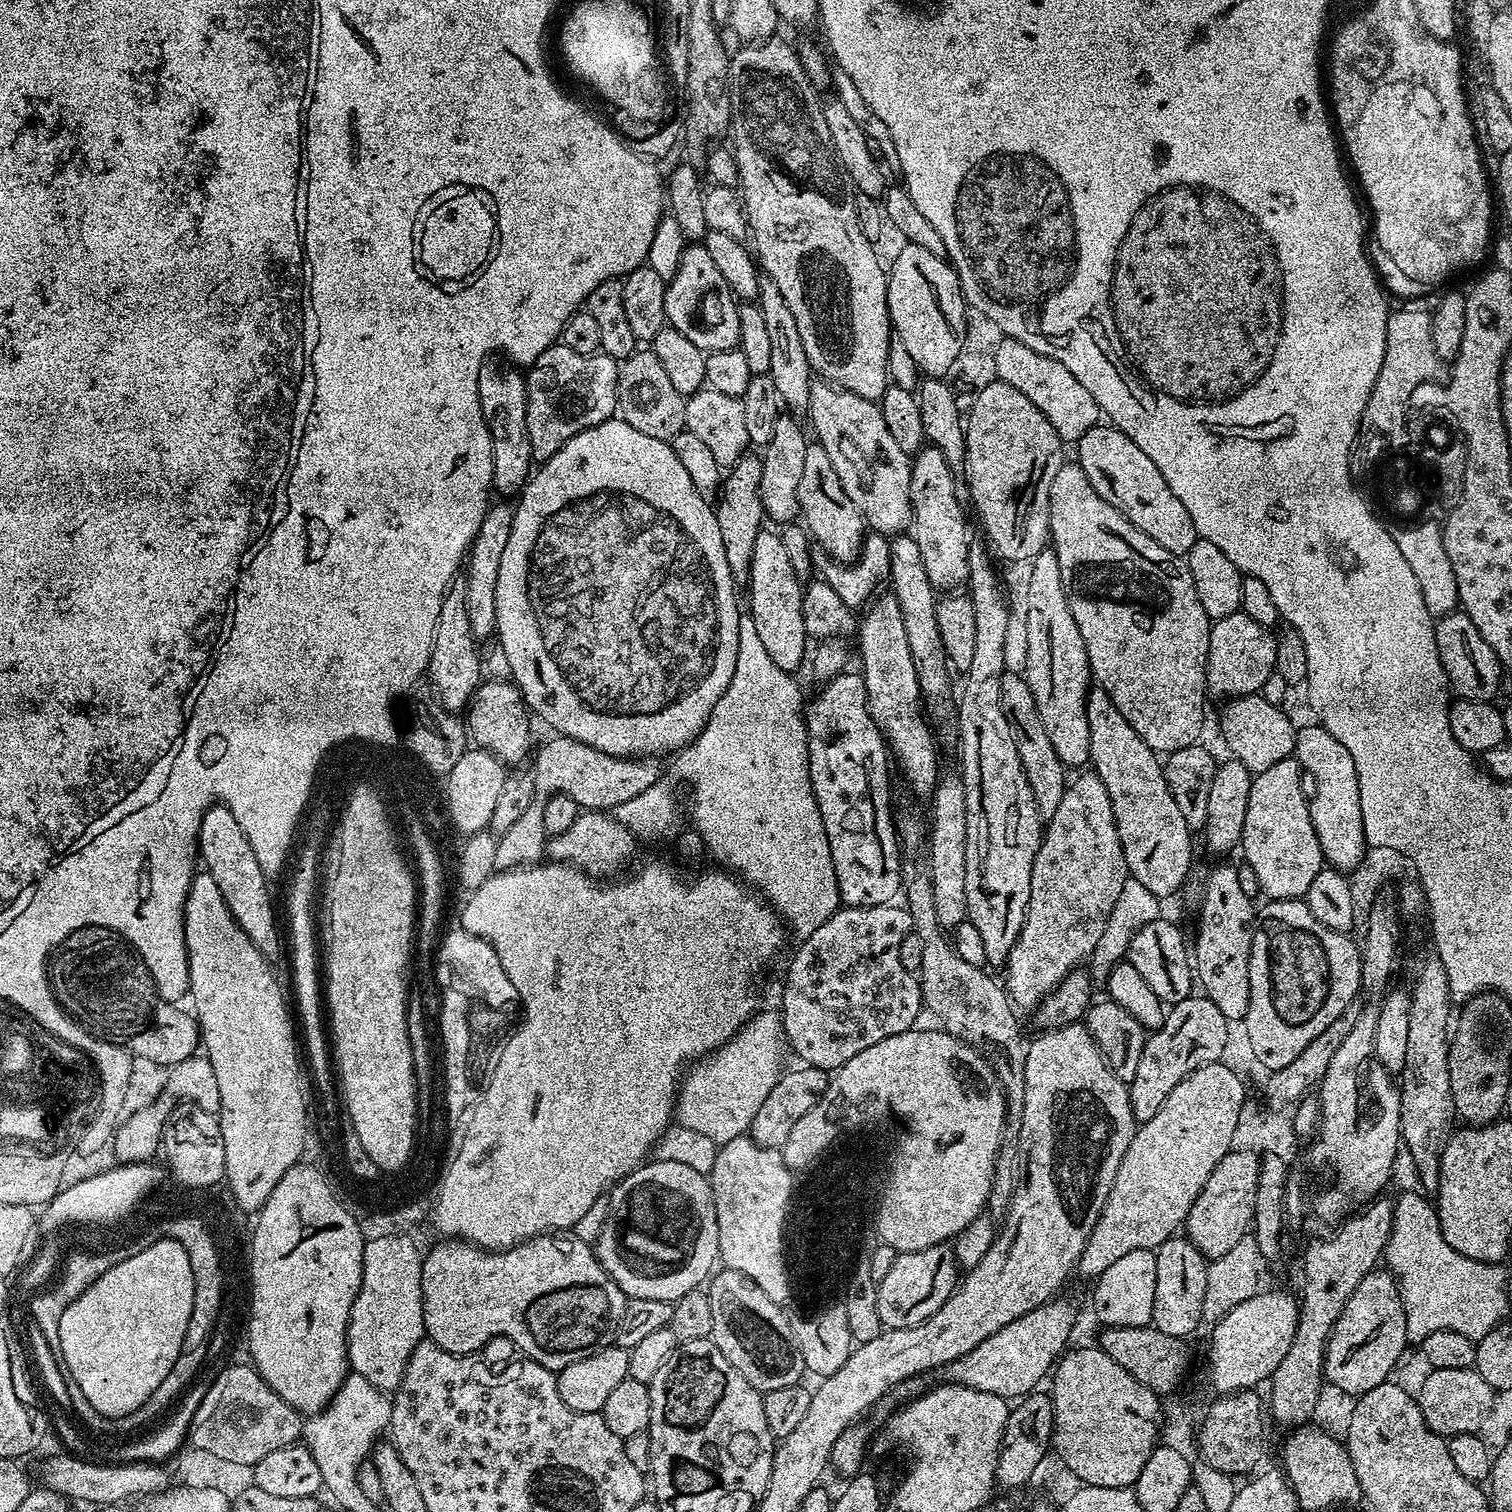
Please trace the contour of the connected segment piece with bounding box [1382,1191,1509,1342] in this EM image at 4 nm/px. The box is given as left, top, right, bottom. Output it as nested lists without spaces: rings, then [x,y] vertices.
[[[1416,1192],[1395,1197],[1392,1229],[1382,1257],[1387,1271],[1396,1279],[1404,1303],[1409,1341],[1423,1342],[1434,1330],[1458,1330],[1458,1334],[1480,1341],[1509,1315],[1508,1276],[1500,1264],[1483,1264],[1466,1258],[1466,1254],[1458,1254],[1442,1238],[1433,1201]]]

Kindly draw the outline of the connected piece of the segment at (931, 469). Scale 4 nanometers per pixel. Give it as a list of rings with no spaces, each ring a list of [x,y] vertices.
[[[932,445],[920,449],[913,457],[911,468],[911,498],[913,508],[912,535],[922,553],[926,572],[930,582],[938,590],[952,590],[958,584],[963,585],[969,572],[969,546],[972,542],[968,537],[966,516],[956,494],[955,471],[942,456],[942,452]]]

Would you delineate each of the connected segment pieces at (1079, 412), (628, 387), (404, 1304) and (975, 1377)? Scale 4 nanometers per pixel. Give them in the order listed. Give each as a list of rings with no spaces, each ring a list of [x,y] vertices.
[[[1003,337],[996,350],[994,364],[996,378],[1006,381],[1016,390],[1021,390],[1034,406],[1042,410],[1061,441],[1075,442],[1086,430],[1099,423],[1102,413],[1093,395],[1057,359],[1038,354],[1016,339]]]
[[[637,350],[625,360],[619,361],[616,370],[616,406],[619,419],[624,420],[634,430],[647,434],[649,438],[658,438],[671,442],[679,432],[685,431],[685,396],[674,390],[670,377],[662,367],[662,362],[651,350]]]
[[[411,1235],[378,1237],[364,1241],[364,1273],[362,1286],[354,1298],[348,1323],[348,1362],[352,1372],[362,1374],[366,1382],[374,1382],[378,1390],[395,1393],[402,1382],[406,1362],[426,1336],[422,1306],[422,1252],[416,1249]]]
[[[1053,1298],[1030,1310],[1030,1314],[1022,1314],[1022,1318],[1010,1322],[1010,1326],[1002,1326],[998,1334],[990,1334],[986,1342],[974,1346],[970,1354],[962,1354],[962,1358],[950,1362],[946,1365],[947,1379],[953,1384],[1005,1398],[1029,1395],[1039,1385],[1036,1383],[1053,1371],[1056,1361],[1069,1347],[1068,1339],[1076,1324],[1076,1308],[1070,1301],[1060,1299]]]

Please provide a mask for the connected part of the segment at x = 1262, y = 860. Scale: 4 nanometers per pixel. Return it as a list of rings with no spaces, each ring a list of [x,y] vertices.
[[[1295,755],[1282,758],[1282,762],[1277,762],[1252,777],[1250,803],[1246,805],[1246,826],[1242,826],[1240,848],[1244,852],[1243,863],[1254,870],[1254,878],[1258,878],[1261,893],[1268,900],[1301,899],[1306,890],[1310,890],[1310,882],[1314,882],[1314,877],[1326,864],[1322,846],[1318,846],[1318,834],[1314,834],[1314,822],[1310,822],[1309,797],[1306,792],[1304,796],[1304,784],[1306,788],[1306,780]]]

